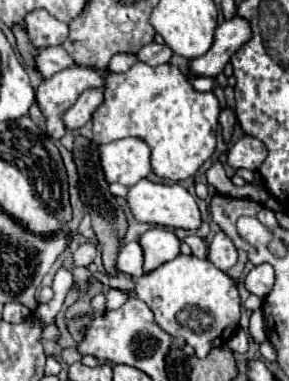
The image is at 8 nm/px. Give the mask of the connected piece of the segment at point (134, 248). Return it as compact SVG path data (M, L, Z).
M138 241L126 243L118 255L118 269L130 277L140 277L144 273L142 265L144 265L144 253L140 243Z

